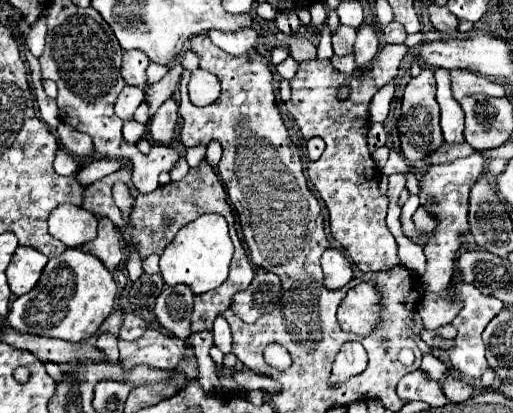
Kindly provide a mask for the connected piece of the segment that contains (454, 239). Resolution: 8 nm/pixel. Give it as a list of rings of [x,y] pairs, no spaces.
[[[470,155],[464,159],[456,159],[444,165],[432,165],[420,179],[420,203],[438,215],[440,223],[424,247],[424,255],[428,259],[426,273],[420,277],[422,293],[444,293],[452,283],[454,275],[454,258],[461,246],[461,235],[468,231],[468,195],[472,185],[484,173],[484,159],[480,155]]]

